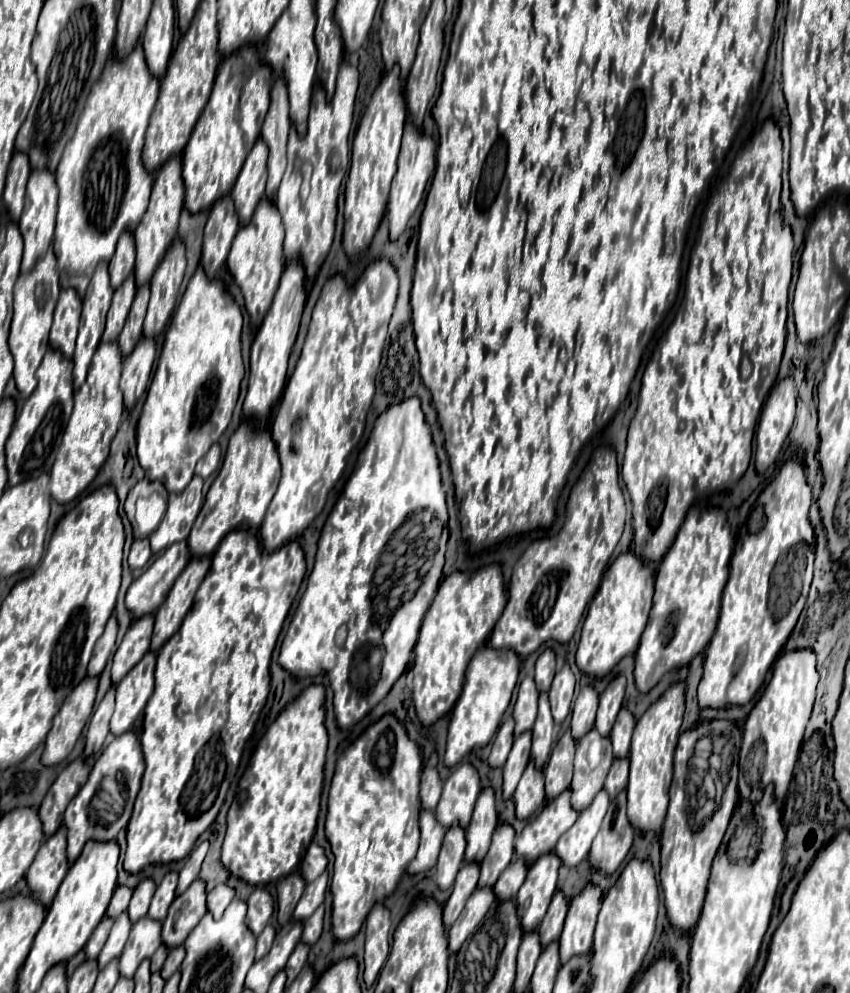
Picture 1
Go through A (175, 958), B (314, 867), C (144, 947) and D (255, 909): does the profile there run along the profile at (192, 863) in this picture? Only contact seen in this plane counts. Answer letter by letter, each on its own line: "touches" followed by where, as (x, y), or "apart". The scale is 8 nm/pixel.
A: apart
B: apart
C: apart
D: apart

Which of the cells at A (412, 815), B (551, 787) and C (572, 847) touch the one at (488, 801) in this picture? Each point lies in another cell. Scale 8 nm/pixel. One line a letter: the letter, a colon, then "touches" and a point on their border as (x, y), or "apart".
A: apart
B: apart
C: apart

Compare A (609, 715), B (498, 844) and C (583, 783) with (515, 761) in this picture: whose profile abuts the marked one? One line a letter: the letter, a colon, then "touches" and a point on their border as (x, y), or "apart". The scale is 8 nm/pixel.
A: apart
B: apart
C: apart

